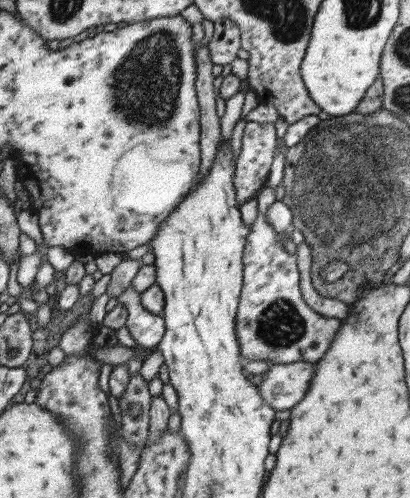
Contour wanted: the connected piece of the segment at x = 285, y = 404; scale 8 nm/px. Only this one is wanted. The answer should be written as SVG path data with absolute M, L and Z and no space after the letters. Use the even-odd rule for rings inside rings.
M291 362L290 364L276 364L263 373L263 380L260 386L257 386L266 405L269 405L274 411L290 410L304 398L313 377L313 370L316 362Z

